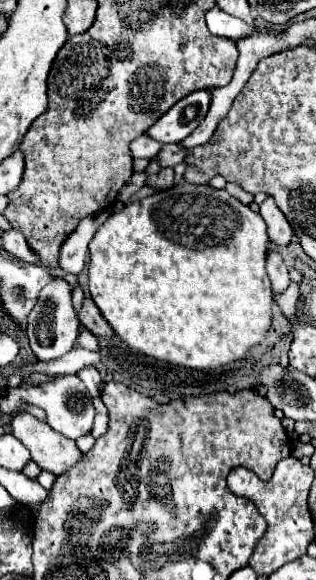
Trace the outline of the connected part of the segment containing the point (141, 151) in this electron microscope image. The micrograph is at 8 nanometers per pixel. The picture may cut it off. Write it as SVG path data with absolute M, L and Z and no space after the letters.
M141 135L141 137L137 137L137 139L133 139L133 141L129 143L129 149L131 149L133 159L139 159L139 157L143 157L143 159L153 159L153 157L159 153L161 147L163 147L161 143L155 143L155 141L153 141L151 137L147 137L147 135Z

